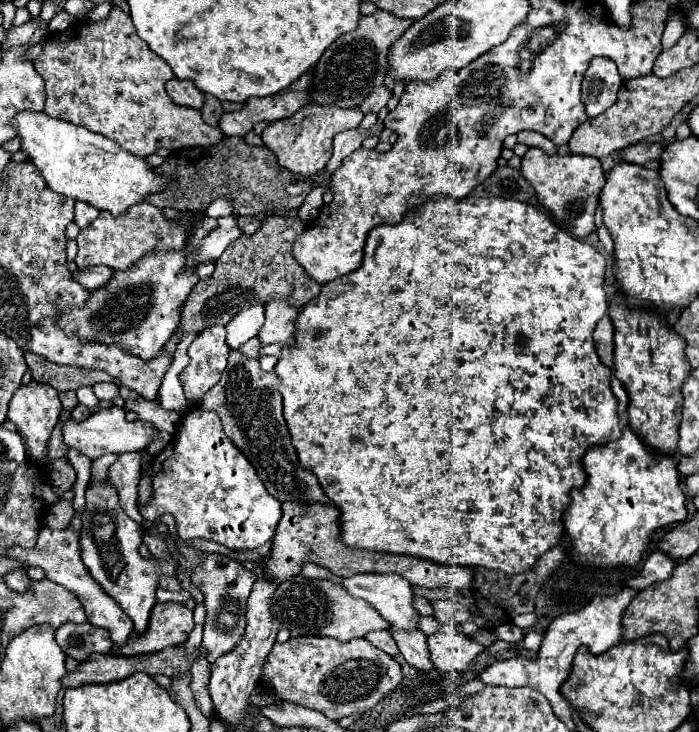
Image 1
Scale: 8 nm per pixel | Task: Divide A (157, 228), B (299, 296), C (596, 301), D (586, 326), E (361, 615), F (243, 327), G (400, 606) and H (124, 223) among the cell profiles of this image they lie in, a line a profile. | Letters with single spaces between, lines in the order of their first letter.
A H
B
C D
E
F
G

